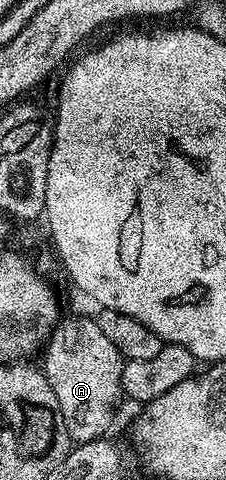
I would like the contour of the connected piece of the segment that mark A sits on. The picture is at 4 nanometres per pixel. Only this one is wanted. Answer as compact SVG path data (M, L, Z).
M68 316L57 323L43 345L44 377L58 398L58 410L66 426L68 436L76 444L101 439L116 416L116 407L124 396L122 370L125 358L102 334L98 322L89 316Z

